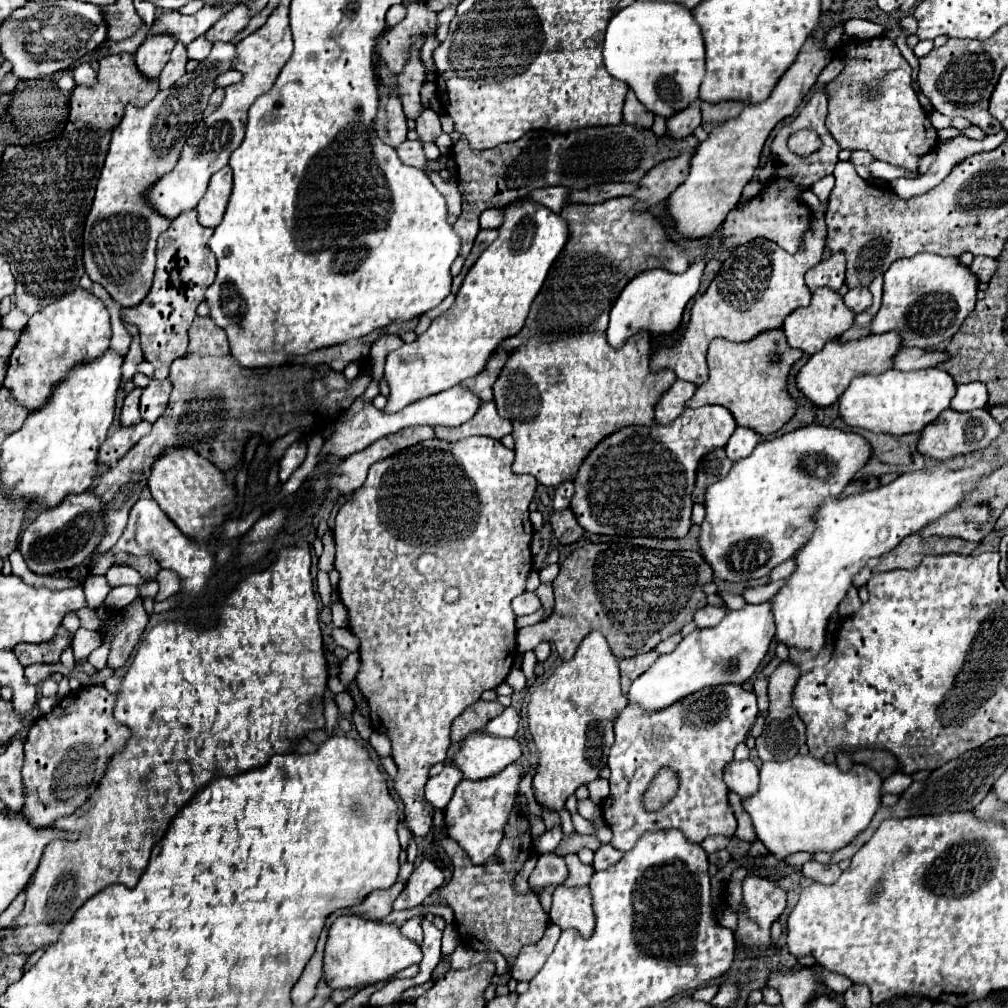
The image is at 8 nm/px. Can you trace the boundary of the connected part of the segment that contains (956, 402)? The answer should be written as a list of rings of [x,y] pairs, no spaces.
[[[970,382],[970,384],[958,386],[956,396],[950,402],[950,408],[956,412],[970,412],[976,408],[984,408],[986,402],[988,402],[988,392],[984,384]]]

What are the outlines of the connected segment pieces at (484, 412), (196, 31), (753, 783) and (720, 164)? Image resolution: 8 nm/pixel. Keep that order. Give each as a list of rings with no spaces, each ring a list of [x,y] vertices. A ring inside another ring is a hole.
[[[482,402],[478,412],[474,414],[474,418],[464,422],[462,426],[456,426],[456,428],[436,426],[434,428],[436,438],[448,440],[448,442],[456,442],[456,440],[468,438],[468,436],[490,436],[494,440],[500,440],[502,436],[506,436],[510,432],[512,432],[512,424],[508,420],[500,418],[494,402]]]
[[[204,6],[192,16],[184,16],[180,12],[164,12],[160,18],[156,18],[152,30],[154,32],[172,32],[176,40],[190,44],[196,40],[196,36],[202,36],[210,30],[210,26],[216,24],[226,14],[226,8],[222,6]]]
[[[750,758],[740,760],[740,762],[732,760],[724,768],[724,782],[738,796],[742,796],[742,798],[752,796],[752,794],[756,794],[756,788],[758,788],[758,768]]]
[[[806,40],[804,48],[798,54],[798,60],[784,72],[784,76],[778,80],[772,94],[764,102],[746,106],[740,112],[740,116],[714,126],[708,138],[700,142],[692,158],[688,178],[668,198],[668,214],[672,216],[674,224],[686,238],[712,236],[712,232],[724,222],[728,212],[738,204],[744,186],[752,180],[768,134],[780,120],[796,112],[804,96],[814,86],[818,74],[830,60],[832,54],[828,48],[808,48]]]

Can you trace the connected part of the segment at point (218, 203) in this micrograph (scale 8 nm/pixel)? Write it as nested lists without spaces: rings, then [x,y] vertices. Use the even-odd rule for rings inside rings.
[[[224,166],[210,178],[204,198],[198,202],[198,222],[206,228],[216,228],[222,222],[228,198],[232,192],[232,168]]]

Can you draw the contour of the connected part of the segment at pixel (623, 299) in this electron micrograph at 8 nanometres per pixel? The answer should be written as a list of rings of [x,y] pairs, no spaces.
[[[700,260],[700,262],[692,264],[684,274],[672,274],[668,270],[656,268],[656,270],[646,270],[646,272],[640,272],[638,276],[634,276],[624,286],[622,294],[618,296],[616,304],[610,310],[610,324],[606,330],[608,342],[614,348],[618,348],[618,344],[628,340],[638,330],[648,330],[652,334],[672,332],[682,320],[682,312],[684,312],[688,300],[698,292],[704,266],[706,266],[706,262]]]

